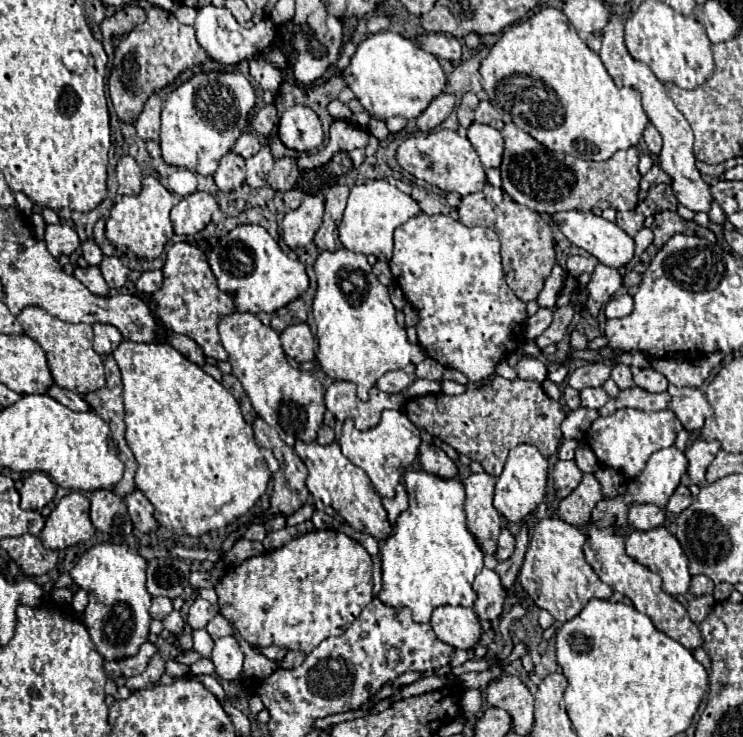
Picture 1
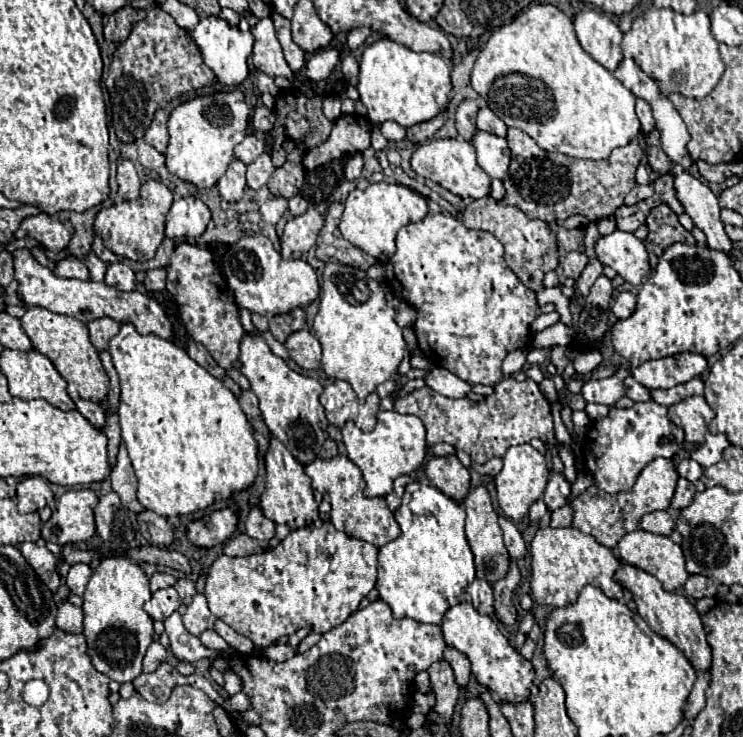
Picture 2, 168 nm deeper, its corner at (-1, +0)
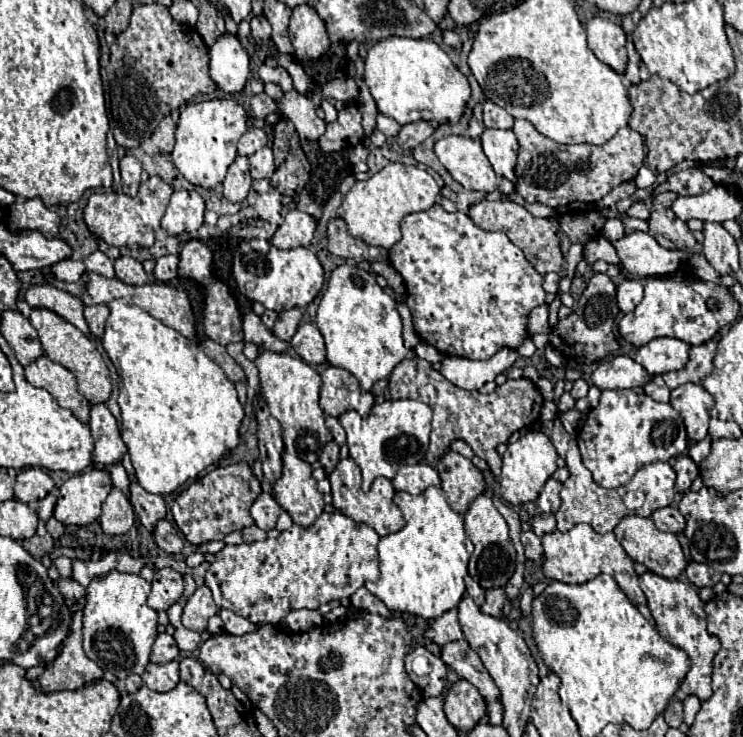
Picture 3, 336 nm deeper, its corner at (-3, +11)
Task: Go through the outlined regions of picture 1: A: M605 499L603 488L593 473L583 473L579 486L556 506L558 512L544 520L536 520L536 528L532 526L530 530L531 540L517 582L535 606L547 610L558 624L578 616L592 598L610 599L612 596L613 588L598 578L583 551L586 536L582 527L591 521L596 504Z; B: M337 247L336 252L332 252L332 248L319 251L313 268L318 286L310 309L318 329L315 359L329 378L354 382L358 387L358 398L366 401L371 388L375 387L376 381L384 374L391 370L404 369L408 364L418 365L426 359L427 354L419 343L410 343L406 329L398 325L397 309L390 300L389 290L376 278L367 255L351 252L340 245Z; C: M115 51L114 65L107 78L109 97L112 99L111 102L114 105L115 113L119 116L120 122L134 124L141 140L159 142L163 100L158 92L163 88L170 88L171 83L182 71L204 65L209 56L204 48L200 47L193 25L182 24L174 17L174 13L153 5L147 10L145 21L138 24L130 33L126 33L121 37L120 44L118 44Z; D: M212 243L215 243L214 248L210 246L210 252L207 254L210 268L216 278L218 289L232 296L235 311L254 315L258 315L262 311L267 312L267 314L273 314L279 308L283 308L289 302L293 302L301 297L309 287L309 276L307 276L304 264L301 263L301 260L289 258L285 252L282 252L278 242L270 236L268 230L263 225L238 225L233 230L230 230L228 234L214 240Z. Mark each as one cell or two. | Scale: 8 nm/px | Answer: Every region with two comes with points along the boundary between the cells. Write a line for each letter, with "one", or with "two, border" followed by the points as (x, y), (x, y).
A: two, border (554, 515), (568, 523), (581, 528)
B: one
C: two, border (157, 92), (154, 91), (145, 100), (141, 111), (133, 123)
D: one

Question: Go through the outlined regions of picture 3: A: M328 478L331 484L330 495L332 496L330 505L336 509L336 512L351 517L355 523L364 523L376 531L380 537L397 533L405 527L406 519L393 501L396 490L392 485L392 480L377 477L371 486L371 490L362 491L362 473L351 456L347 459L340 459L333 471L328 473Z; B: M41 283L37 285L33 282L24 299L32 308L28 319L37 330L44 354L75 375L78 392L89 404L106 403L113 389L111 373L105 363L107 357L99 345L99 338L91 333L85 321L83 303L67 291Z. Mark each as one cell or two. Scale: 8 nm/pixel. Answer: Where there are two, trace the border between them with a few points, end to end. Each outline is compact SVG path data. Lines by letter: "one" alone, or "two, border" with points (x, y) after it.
A: one
B: two, border (32, 308), (43, 307), (53, 310), (98, 343)

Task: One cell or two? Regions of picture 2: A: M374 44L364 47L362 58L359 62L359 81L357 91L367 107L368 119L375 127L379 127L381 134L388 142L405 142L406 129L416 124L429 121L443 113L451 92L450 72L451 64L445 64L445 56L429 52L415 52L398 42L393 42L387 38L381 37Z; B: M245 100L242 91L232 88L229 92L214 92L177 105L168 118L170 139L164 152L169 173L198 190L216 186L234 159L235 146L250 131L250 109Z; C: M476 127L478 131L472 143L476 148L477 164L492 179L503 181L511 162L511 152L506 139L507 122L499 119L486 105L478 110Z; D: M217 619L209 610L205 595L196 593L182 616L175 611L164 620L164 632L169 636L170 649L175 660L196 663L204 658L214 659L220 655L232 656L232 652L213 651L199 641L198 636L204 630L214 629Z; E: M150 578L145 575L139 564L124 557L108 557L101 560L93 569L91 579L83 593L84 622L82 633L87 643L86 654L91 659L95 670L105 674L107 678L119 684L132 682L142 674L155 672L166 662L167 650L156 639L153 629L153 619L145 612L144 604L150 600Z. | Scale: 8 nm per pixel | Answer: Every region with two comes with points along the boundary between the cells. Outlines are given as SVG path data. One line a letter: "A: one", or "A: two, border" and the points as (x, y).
A: two, border (377, 126), (380, 123), (391, 120), (396, 121), (405, 129)
B: one
C: two, border (478, 131), (488, 131), (505, 137)
D: two, border (182, 616), (181, 621), (184, 627), (197, 637)
E: two, border (156, 639), (148, 646), (144, 654), (141, 663), (143, 671)

